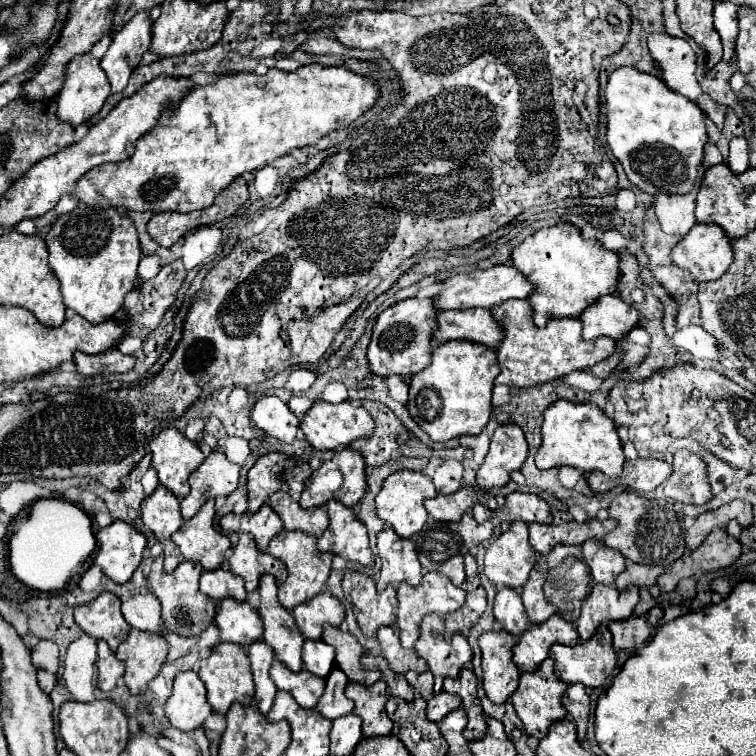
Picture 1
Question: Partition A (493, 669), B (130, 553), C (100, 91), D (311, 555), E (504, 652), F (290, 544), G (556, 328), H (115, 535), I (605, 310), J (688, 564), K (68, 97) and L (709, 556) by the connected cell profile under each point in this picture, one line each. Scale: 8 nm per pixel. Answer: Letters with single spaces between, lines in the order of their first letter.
A E
B H
C K
D F
G
I
J L

